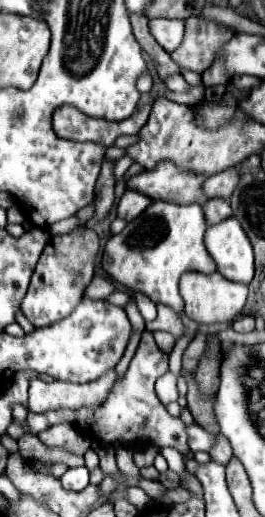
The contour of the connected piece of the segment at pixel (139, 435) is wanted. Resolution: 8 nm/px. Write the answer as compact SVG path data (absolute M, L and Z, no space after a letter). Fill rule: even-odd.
M143 332L141 342L139 342L135 355L133 356L127 374L121 382L115 382L109 398L105 400L103 406L99 408L81 408L81 410L71 410L71 412L63 412L63 410L51 410L51 412L43 412L43 414L27 414L27 430L29 434L37 436L41 430L59 424L61 420L79 424L79 428L87 430L91 436L101 438L105 442L147 442L147 444L155 444L159 448L163 446L173 446L177 448L181 454L189 452L187 446L187 432L185 432L185 422L181 418L175 418L167 412L167 408L159 402L157 394L155 393L155 380L159 376L163 376L167 372L167 360L169 356L163 354L159 350L159 346L153 340L151 332ZM149 404L149 408L147 408ZM69 414L69 416L65 416Z

